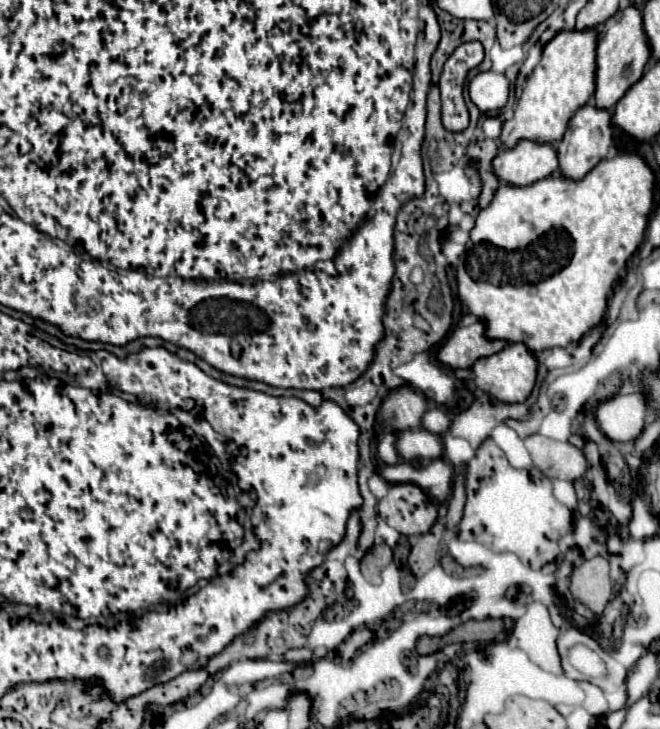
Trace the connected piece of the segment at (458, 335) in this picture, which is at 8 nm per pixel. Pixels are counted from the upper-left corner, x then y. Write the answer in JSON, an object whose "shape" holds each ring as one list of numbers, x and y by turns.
{"shape":[[475,322,471,326,459,326,447,336,445,344,437,350,437,360,449,368,471,368,475,360,499,352,507,342,487,340,485,324]]}

